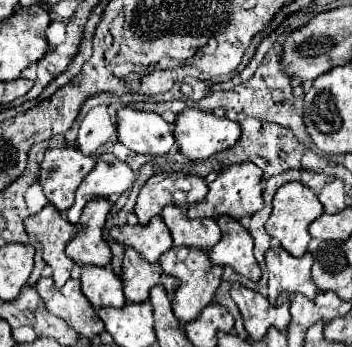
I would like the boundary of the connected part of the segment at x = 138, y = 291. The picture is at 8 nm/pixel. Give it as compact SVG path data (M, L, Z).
M126 249L120 279L124 283L124 295L130 303L148 301L148 293L154 285L166 287L170 297L178 287L178 279L166 275L158 263L148 263L142 259L134 249Z

